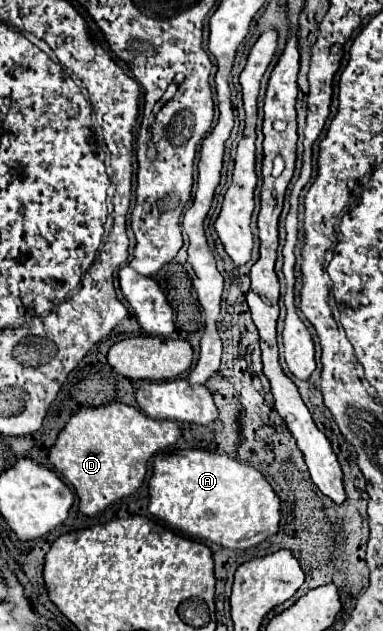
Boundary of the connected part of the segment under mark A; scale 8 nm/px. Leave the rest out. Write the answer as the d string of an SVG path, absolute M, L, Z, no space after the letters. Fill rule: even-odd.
M208 450L160 452L154 458L148 492L150 514L196 540L244 550L258 546L278 532L280 498L256 468L228 454Z

